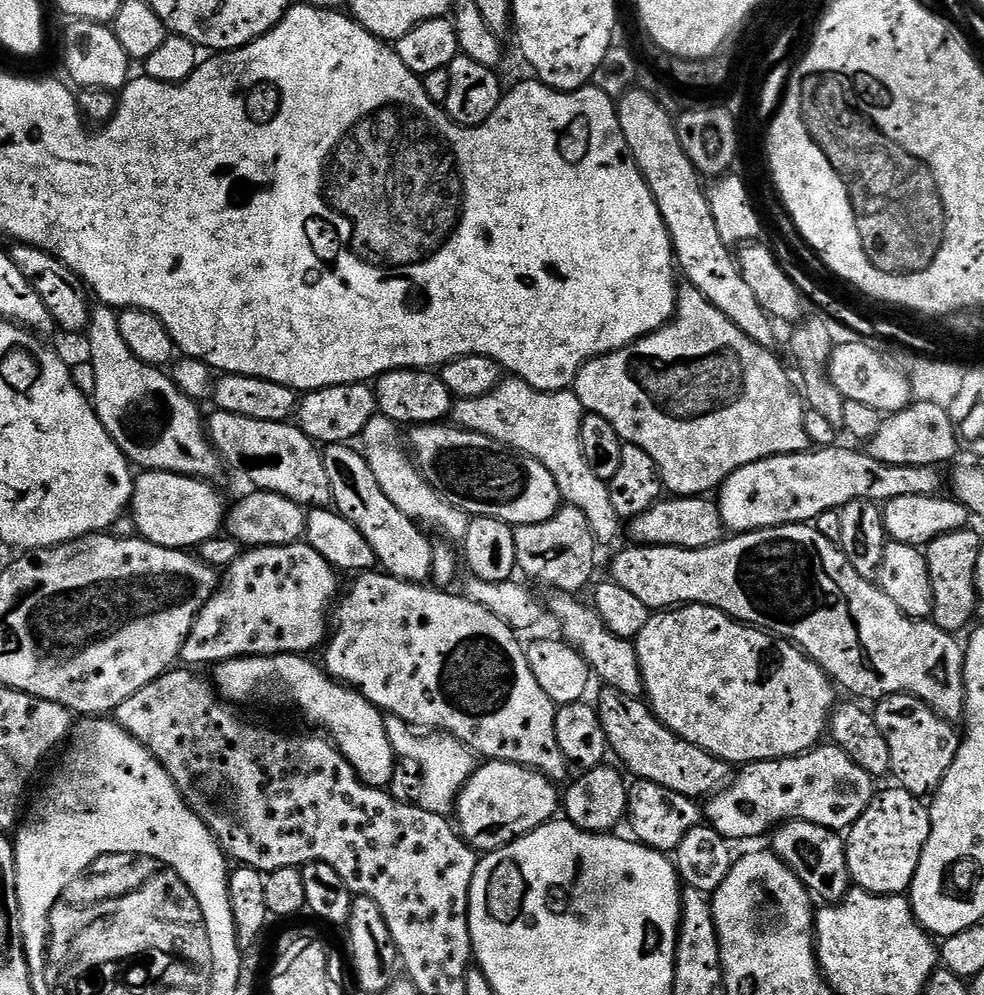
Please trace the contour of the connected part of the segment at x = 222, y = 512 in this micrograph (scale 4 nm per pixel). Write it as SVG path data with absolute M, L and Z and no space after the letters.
M144 470L135 477L132 486L132 503L130 505L130 515L136 523L136 531L143 539L148 540L151 544L157 544L163 548L178 548L181 550L196 550L199 549L202 542L206 542L210 538L221 535L222 529L226 524L226 504L224 508L224 500L218 493L212 489L213 485L207 480L197 480L195 476L183 476L182 474L174 474L173 472L154 472Z

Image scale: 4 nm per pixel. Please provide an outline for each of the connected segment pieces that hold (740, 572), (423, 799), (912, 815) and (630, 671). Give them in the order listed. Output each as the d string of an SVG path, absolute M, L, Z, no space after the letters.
M811 523L807 524L783 524L777 528L759 528L756 532L741 532L729 535L714 546L705 548L650 548L647 546L627 546L613 558L610 563L612 576L611 583L623 586L629 594L635 594L649 610L671 610L677 606L685 604L705 604L711 608L717 608L739 620L741 624L746 624L754 628L761 629L771 635L779 636L796 645L800 651L806 653L822 671L829 676L841 689L853 692L853 697L863 698L865 701L879 702L886 696L917 696L926 706L930 706L941 716L943 720L956 722L964 714L964 648L955 635L950 632L943 632L938 625L928 620L914 620L894 602L884 591L880 589L869 577L858 574L854 566L846 558L846 554L841 552L833 541L822 538L818 530Z
M385 715L386 734L392 743L392 750L397 757L413 760L420 771L420 807L430 810L439 816L448 816L453 811L457 796L464 788L464 783L472 777L478 767L478 757L472 749L461 740L449 736L446 732L429 731L418 734L417 729L399 720L397 716Z
M891 786L885 792L877 791L866 806L866 810L854 821L846 832L848 868L851 883L875 896L899 896L912 887L912 879L918 870L922 850L930 838L929 805L921 797L911 796L899 786Z
M556 594L553 600L547 602L546 608L554 619L560 623L564 631L563 639L572 645L591 668L591 675L600 679L603 687L622 690L622 694L637 698L644 696L644 683L640 673L640 663L636 654L636 646L633 641L623 640L614 635L602 622L602 618L596 613L595 608L584 604L572 594Z

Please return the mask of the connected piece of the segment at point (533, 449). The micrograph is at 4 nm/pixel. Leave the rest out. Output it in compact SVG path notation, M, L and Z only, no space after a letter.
M504 378L492 392L480 397L457 399L451 423L457 428L486 434L500 444L509 445L515 452L534 458L554 474L554 482L565 505L582 510L597 545L611 542L622 533L622 517L610 503L607 483L595 476L582 458L582 418L586 415L575 391L543 392L525 380Z

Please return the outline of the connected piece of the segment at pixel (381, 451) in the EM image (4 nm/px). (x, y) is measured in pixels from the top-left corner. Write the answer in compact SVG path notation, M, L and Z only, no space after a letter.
M379 414L364 428L363 439L368 440L368 448L366 447L368 465L370 470L374 470L374 478L378 478L378 486L382 486L382 494L386 494L386 498L390 498L390 502L394 502L394 506L398 506L398 510L406 514L406 518L415 520L421 526L427 526L433 533L441 532L444 535L441 537L445 541L462 542L466 538L466 530L470 530L472 517L461 512L440 493L435 492L403 451L400 453L396 448L388 448L392 440L399 438L400 432L401 429L393 420Z

